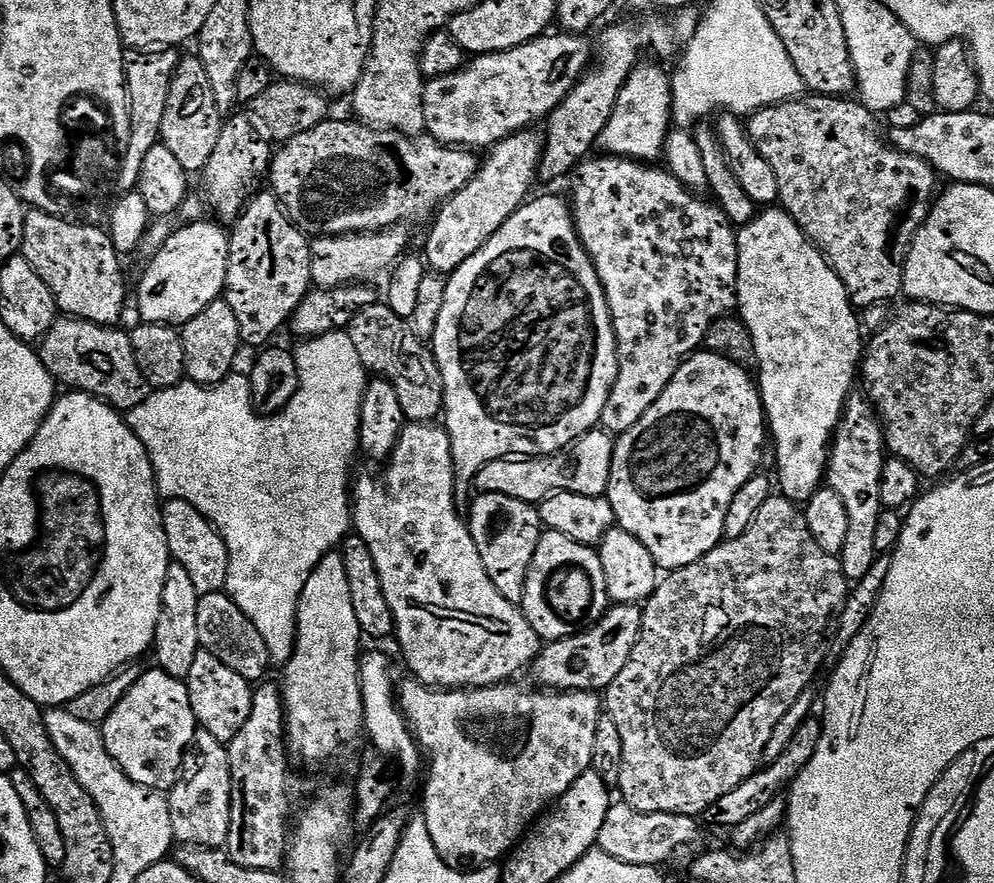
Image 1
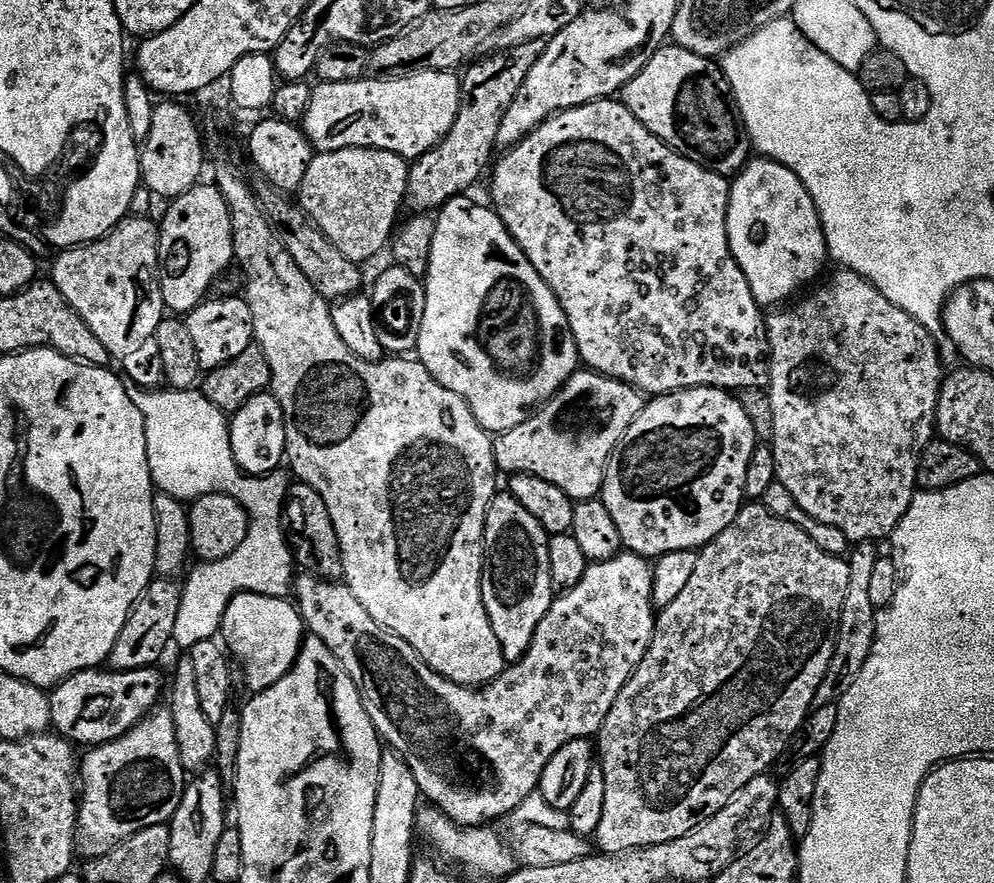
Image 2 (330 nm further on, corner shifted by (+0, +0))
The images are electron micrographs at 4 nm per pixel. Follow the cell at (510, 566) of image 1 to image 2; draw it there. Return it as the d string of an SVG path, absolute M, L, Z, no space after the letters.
M501 491L490 502L484 527L482 602L505 661L521 660L528 653L538 622L546 618L552 605L554 589L550 578L549 539L538 518L534 518L511 492Z

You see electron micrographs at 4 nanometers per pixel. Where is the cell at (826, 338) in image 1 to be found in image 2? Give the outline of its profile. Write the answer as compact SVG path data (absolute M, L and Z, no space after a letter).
M767 158L749 159L747 166L731 181L728 245L761 306L780 306L791 301L799 288L807 289L813 283L811 280L830 260L814 198L802 186L798 174Z

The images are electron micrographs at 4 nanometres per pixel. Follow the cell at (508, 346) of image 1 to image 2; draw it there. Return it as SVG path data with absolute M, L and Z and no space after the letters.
M467 195L463 196L455 196L453 200L450 202L446 202L443 208L439 209L438 215L435 217L436 229L434 230L434 246L430 246L430 262L428 263L428 274L423 277L422 287L424 289L424 315L419 317L418 324L420 324L420 332L418 331L418 335L416 336L416 347L415 351L418 353L418 359L421 364L426 366L426 370L436 381L439 382L442 386L446 386L446 390L450 390L454 394L458 394L462 399L467 402L470 406L470 410L474 414L474 418L482 425L482 427L489 432L489 434L499 434L502 432L509 432L510 430L514 430L514 426L522 426L522 422L526 422L528 417L532 415L533 412L536 411L537 408L540 407L544 401L549 400L549 398L558 391L559 388L569 379L571 378L576 371L581 367L582 361L580 358L580 351L578 350L578 346L576 345L576 339L574 338L574 334L570 330L570 322L566 318L566 314L562 310L562 306L558 302L558 298L554 293L550 290L550 286L545 280L541 278L538 274L538 270L534 270L534 266L531 262L526 258L526 254L522 249L520 249L519 244L516 243L516 240L510 233L508 232L507 226L505 226L500 221L500 215L496 213L491 207L483 208L480 204L475 204L474 201L468 200Z

